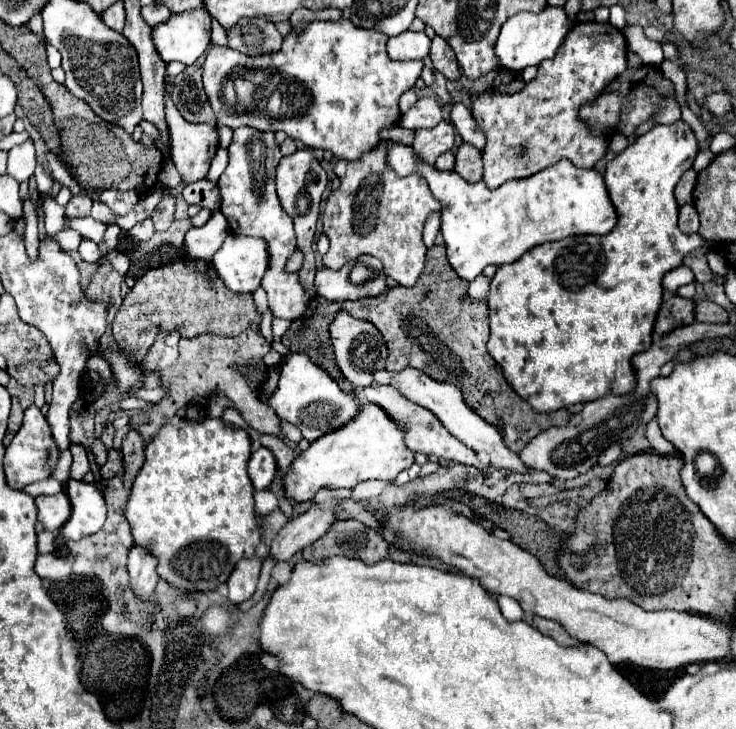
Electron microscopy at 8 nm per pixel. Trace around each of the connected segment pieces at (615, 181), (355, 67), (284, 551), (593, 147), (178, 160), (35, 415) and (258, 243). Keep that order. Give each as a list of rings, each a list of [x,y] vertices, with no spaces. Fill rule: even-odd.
[[[678,120],[670,126],[658,124],[654,126],[650,132],[646,132],[644,136],[640,136],[638,140],[634,140],[624,152],[620,152],[616,158],[612,158],[606,164],[606,172],[604,172],[604,180],[606,180],[606,188],[610,194],[610,200],[618,212],[618,222],[614,226],[612,232],[604,234],[604,236],[570,236],[564,238],[560,242],[546,242],[542,246],[532,248],[530,252],[526,252],[522,256],[522,260],[514,262],[514,264],[504,264],[498,268],[498,272],[492,278],[492,288],[488,294],[488,308],[490,308],[490,340],[488,340],[488,352],[490,356],[502,366],[506,380],[510,382],[510,386],[536,410],[536,412],[550,412],[550,410],[558,410],[558,408],[566,408],[572,404],[584,404],[590,400],[598,400],[600,396],[604,396],[606,392],[610,392],[610,384],[616,386],[620,392],[628,392],[634,386],[634,370],[630,364],[630,358],[638,352],[644,352],[650,344],[652,344],[652,328],[654,328],[654,320],[662,302],[662,278],[666,272],[670,272],[672,268],[678,268],[682,264],[682,258],[704,246],[704,238],[700,234],[684,234],[678,228],[678,204],[674,198],[674,186],[678,184],[678,180],[682,178],[682,174],[692,166],[694,158],[698,154],[698,142],[696,136],[692,132],[692,128],[684,122]]]
[[[342,18],[338,22],[312,22],[302,36],[296,36],[292,30],[284,40],[282,50],[276,54],[250,58],[232,48],[212,46],[202,66],[204,92],[210,98],[208,102],[212,110],[216,112],[218,126],[226,124],[232,130],[250,124],[254,124],[258,130],[282,128],[290,138],[304,142],[308,148],[332,150],[338,160],[356,160],[360,154],[366,154],[380,144],[380,128],[392,128],[398,124],[398,98],[416,84],[424,66],[422,60],[392,62],[386,54],[386,42],[386,34],[356,28],[350,20]],[[238,64],[254,64],[254,68],[278,68],[278,72],[286,72],[286,76],[302,80],[302,84],[310,88],[314,104],[310,104],[310,108],[306,108],[306,116],[298,116],[298,120],[230,116],[230,112],[222,108],[222,100],[218,100],[218,92],[222,92],[222,80],[230,76],[230,68],[238,68]]]
[[[320,490],[314,496],[310,510],[288,522],[272,542],[272,554],[276,560],[290,560],[296,552],[316,542],[336,520],[336,506],[342,500],[350,500],[352,490]]]
[[[578,22],[578,28],[566,36],[558,56],[538,66],[538,76],[522,92],[504,98],[492,98],[492,90],[472,102],[472,114],[486,134],[484,182],[498,188],[512,178],[528,178],[542,168],[568,158],[578,168],[594,168],[606,156],[608,138],[594,136],[578,118],[584,102],[626,70],[626,38],[612,24]]]
[[[168,80],[166,82],[166,124],[168,124],[168,134],[170,134],[170,154],[172,154],[172,160],[178,168],[178,172],[182,174],[182,180],[184,182],[196,182],[196,180],[202,180],[210,168],[210,160],[212,156],[216,154],[218,150],[218,132],[216,132],[216,126],[212,124],[190,124],[182,118],[182,114],[174,108],[174,102],[170,100],[170,88],[172,88],[172,82]]]
[[[30,406],[26,410],[26,414],[24,414],[22,428],[18,430],[14,440],[6,448],[4,470],[6,470],[8,484],[12,488],[16,488],[16,490],[22,490],[26,484],[48,478],[54,472],[54,460],[50,460],[50,458],[58,458],[58,448],[56,448],[56,444],[52,440],[52,432],[48,428],[48,422],[46,422],[44,414],[36,406]]]
[[[230,234],[212,262],[232,292],[254,292],[268,268],[268,248],[262,238]]]

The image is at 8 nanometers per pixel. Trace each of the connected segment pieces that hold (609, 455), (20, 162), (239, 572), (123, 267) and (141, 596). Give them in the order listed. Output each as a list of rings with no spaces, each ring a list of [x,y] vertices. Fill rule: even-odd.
[[[612,444],[610,448],[606,448],[606,450],[602,452],[602,456],[600,456],[598,464],[600,464],[600,466],[610,466],[614,460],[618,460],[618,458],[620,458],[620,454],[622,454],[620,444]]]
[[[28,140],[20,146],[14,146],[8,152],[8,174],[16,178],[18,182],[28,180],[34,174],[36,166],[36,154],[34,154],[34,142]]]
[[[254,556],[248,560],[240,560],[230,574],[228,580],[228,598],[234,604],[240,604],[248,600],[256,592],[256,584],[260,578],[260,568],[262,568],[262,558]]]
[[[112,248],[112,250],[106,252],[106,258],[112,262],[112,266],[114,266],[122,276],[126,276],[126,272],[128,272],[128,268],[130,268],[130,260],[128,260],[128,256],[126,256],[122,250]]]
[[[134,546],[128,556],[128,578],[130,578],[130,588],[138,596],[138,600],[148,600],[158,584],[158,574],[156,574],[156,558],[140,546]]]

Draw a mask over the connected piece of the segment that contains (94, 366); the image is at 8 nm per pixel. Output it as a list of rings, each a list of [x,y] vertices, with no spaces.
[[[94,355],[90,360],[87,362],[87,370],[94,370],[96,371],[106,385],[111,384],[111,369],[108,364],[101,358],[99,355]]]

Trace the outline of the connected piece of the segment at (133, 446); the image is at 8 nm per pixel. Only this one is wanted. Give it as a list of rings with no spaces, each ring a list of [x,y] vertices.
[[[130,430],[122,440],[122,460],[124,460],[124,482],[126,490],[132,486],[138,470],[144,464],[144,442],[136,430]]]

